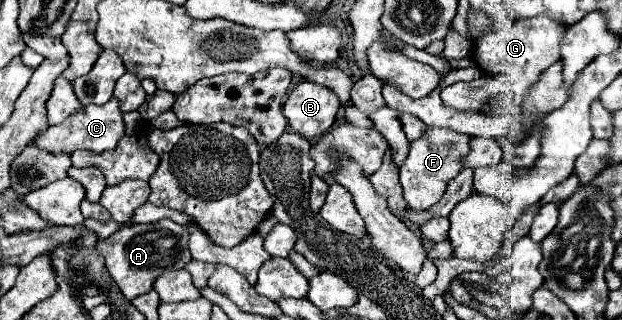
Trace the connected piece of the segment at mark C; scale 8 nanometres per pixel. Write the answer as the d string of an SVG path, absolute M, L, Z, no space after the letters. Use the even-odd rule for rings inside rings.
M111 97L105 105L87 105L83 111L77 111L69 115L63 123L51 125L47 131L39 133L35 143L41 149L53 151L53 153L73 153L77 149L89 149L95 153L115 149L115 145L125 135L125 123L123 123L123 111L119 107L117 97Z

